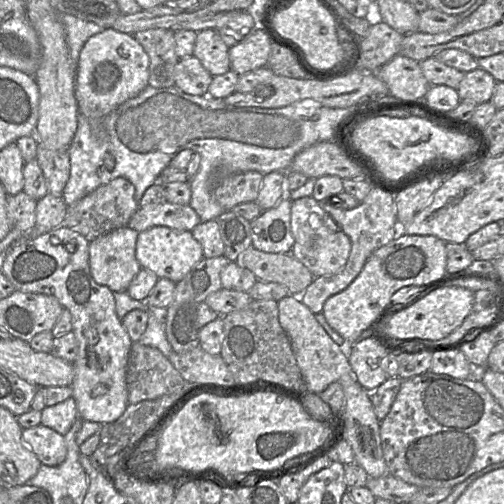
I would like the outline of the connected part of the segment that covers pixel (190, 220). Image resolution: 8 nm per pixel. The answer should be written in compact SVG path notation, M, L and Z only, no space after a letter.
M165 202L157 206L139 208L127 227L139 233L152 227L169 227L191 232L199 223L201 220L198 214L189 205Z

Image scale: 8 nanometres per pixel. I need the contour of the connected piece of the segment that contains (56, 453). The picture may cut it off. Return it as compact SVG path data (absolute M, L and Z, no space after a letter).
M42 424L22 430L22 440L47 466L58 466L66 458L64 436Z

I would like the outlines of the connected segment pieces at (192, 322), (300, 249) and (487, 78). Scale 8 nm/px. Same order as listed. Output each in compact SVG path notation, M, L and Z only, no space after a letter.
M224 256L203 258L190 272L176 283L173 300L167 307L165 333L174 352L186 353L199 346L199 328L197 326L197 308L212 293L222 289L220 273L229 260Z
M313 197L292 201L291 230L295 241L290 253L314 277L330 276L344 268L351 250L350 239L343 231L333 231L325 224L325 211Z
M477 68L465 73L457 93L460 101L470 101L478 105L490 101L496 83L488 72Z

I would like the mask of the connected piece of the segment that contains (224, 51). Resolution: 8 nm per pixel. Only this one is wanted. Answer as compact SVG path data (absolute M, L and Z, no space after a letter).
M204 29L196 33L193 55L212 76L222 75L230 70L228 50L229 47L217 30Z

